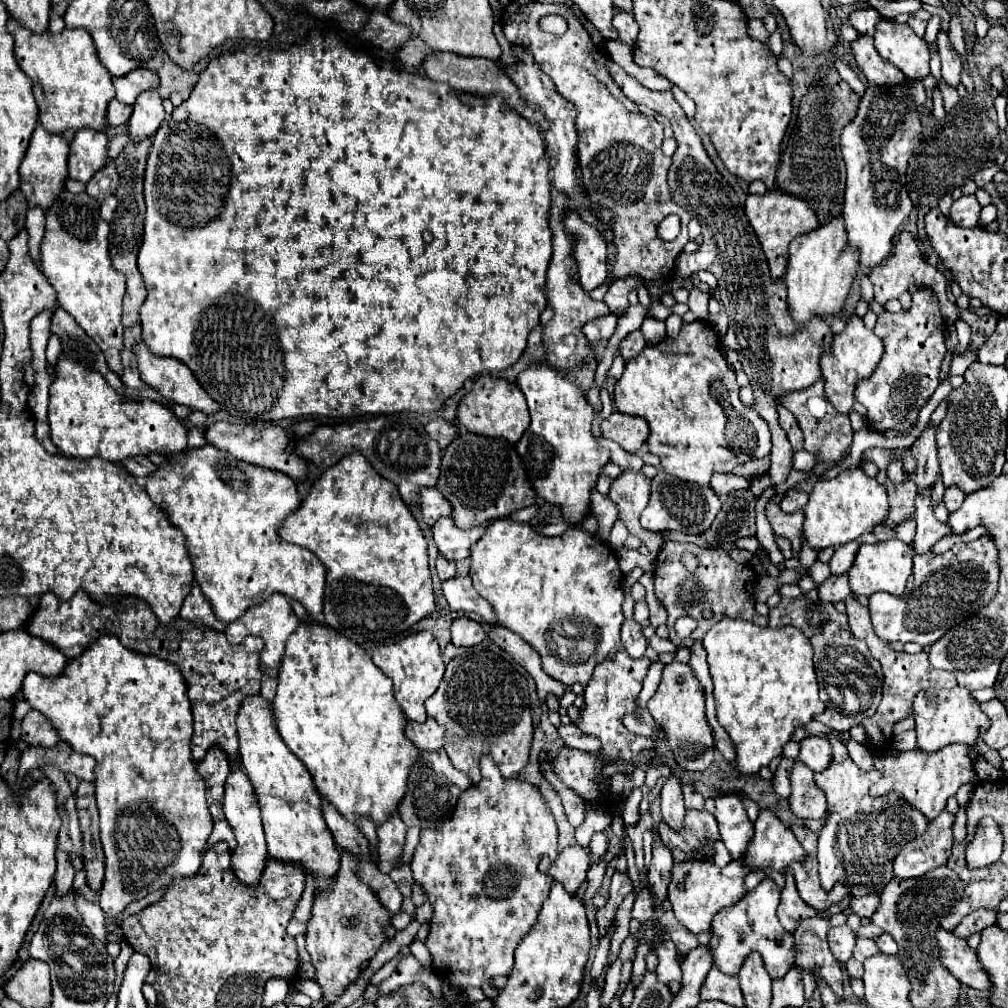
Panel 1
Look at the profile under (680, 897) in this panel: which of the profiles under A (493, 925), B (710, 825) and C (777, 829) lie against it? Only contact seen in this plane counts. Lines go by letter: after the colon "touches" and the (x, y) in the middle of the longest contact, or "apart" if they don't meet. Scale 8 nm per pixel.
A: apart
B: touches (693, 858)
C: touches (745, 864)

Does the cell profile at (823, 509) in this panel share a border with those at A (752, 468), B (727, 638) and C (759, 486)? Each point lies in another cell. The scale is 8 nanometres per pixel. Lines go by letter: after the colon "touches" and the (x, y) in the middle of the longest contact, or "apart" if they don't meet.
A: apart
B: apart
C: apart

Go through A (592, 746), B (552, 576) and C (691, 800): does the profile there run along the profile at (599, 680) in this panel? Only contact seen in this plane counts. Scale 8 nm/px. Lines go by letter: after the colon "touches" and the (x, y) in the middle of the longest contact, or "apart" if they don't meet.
A: touches (592, 736)
B: touches (600, 662)
C: apart

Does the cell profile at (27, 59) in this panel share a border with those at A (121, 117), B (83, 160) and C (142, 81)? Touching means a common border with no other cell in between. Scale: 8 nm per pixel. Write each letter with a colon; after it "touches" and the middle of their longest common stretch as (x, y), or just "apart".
A: touches (106, 111)
B: touches (92, 128)
C: touches (113, 87)

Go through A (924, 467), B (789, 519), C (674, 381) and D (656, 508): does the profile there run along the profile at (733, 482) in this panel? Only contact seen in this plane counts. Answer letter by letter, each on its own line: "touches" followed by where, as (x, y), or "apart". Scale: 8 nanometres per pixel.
A: apart
B: apart
C: touches (717, 471)
D: touches (715, 491)

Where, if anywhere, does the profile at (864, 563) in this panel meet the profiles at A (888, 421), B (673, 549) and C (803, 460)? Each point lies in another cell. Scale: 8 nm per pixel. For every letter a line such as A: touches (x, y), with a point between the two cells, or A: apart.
A: apart
B: apart
C: apart

